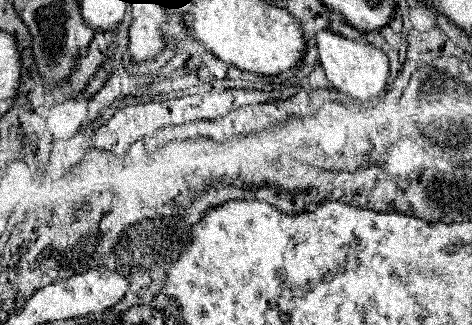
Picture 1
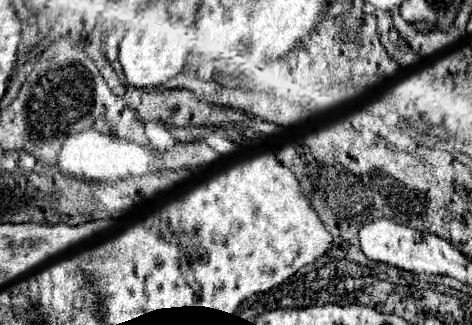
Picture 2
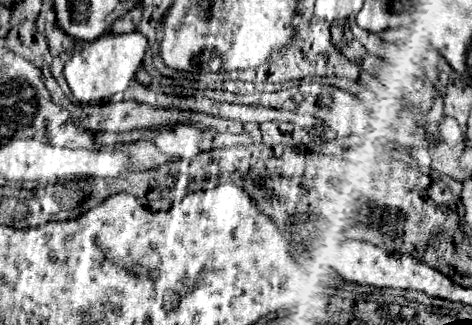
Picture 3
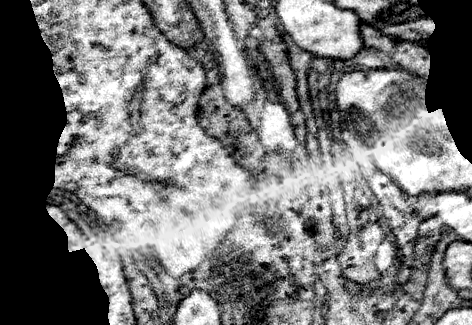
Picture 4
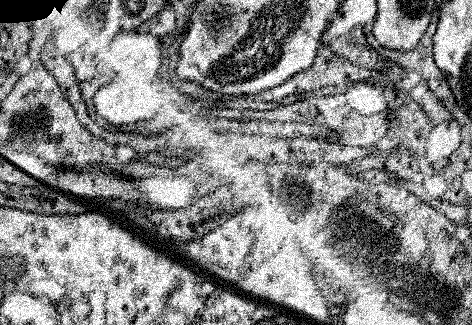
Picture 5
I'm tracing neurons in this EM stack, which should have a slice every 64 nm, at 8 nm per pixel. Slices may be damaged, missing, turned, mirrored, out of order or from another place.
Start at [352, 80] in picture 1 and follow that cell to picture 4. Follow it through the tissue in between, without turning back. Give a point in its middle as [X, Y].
[327, 31]

